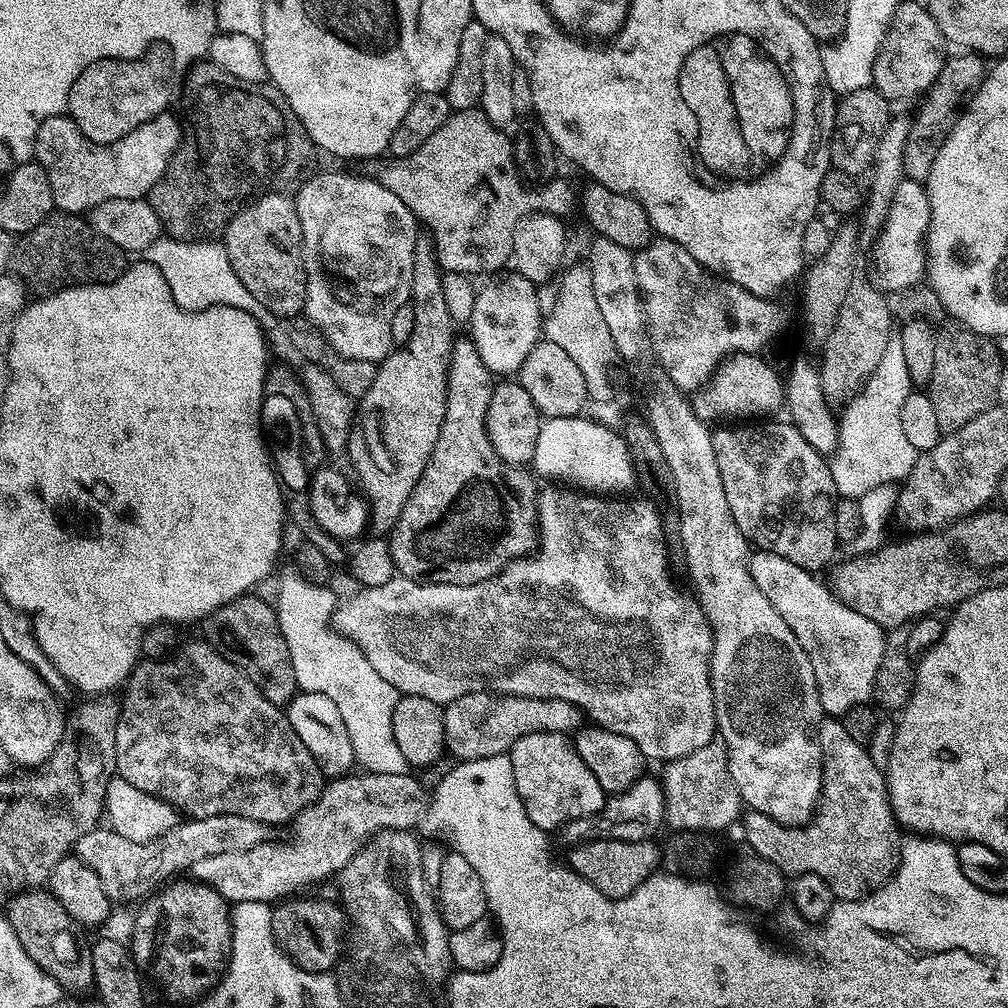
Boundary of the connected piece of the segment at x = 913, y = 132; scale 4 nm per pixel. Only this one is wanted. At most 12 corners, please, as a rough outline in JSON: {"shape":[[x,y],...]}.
{"shape":[[945,59],[911,117],[907,179],[927,181],[960,113],[984,81],[986,60]]}

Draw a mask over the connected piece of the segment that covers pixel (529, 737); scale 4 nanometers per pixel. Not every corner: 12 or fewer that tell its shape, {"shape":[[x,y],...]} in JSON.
{"shape":[[565,733],[506,754],[544,832],[604,809],[606,794]]}

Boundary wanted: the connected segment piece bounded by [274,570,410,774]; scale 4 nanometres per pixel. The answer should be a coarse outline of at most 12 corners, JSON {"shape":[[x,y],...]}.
{"shape":[[295,570],[274,607],[297,689],[338,706],[363,771],[409,774],[396,687]]}

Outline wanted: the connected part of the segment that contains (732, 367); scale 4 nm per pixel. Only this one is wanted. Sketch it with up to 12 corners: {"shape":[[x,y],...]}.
{"shape":[[731,356],[693,401],[705,422],[768,418],[784,382],[765,357]]}

